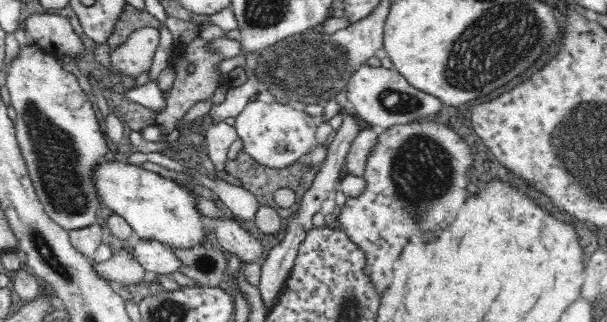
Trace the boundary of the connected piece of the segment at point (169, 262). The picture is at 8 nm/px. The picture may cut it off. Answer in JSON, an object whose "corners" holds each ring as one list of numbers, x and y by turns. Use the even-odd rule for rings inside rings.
{"corners":[[140,240,135,247,135,257,145,267,149,277,165,276,165,274,170,276,177,274,183,268,183,261,175,254,175,251,158,242]]}

